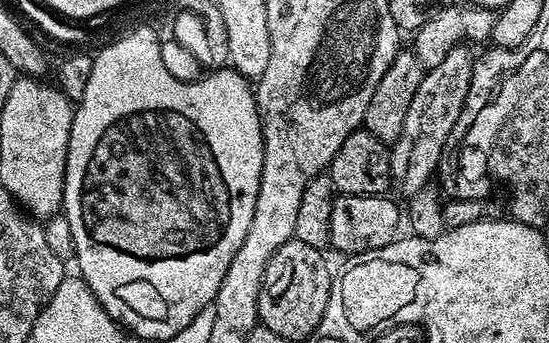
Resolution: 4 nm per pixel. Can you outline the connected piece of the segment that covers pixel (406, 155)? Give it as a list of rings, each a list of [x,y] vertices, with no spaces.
[[[460,44],[437,64],[437,68],[424,73],[421,84],[417,88],[417,96],[413,96],[413,104],[409,104],[409,112],[405,112],[405,128],[401,128],[401,136],[390,143],[391,151],[391,184],[409,200],[414,194],[428,189],[431,177],[436,177],[442,152],[449,140],[453,128],[461,116],[465,100],[469,96],[469,84],[473,80],[473,68],[476,55],[471,54],[472,47]]]

